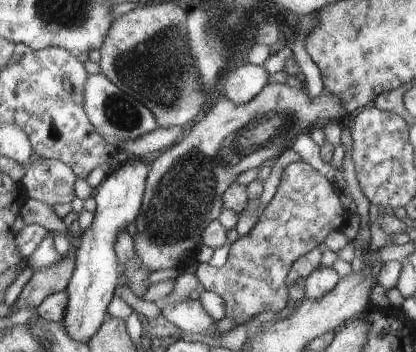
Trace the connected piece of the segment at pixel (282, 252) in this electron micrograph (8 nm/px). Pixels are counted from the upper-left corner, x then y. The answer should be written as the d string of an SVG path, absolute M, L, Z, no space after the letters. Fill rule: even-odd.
M305 161L293 162L282 172L277 191L266 208L258 217L251 231L239 237L229 248L227 261L221 267L213 267L207 262L197 264L194 272L205 290L219 293L227 303L227 316L233 317L241 325L263 311L281 311L289 303L287 275L297 259L317 249L327 239L327 235L339 230L347 221L345 203L341 203L335 185L321 175L315 167Z

